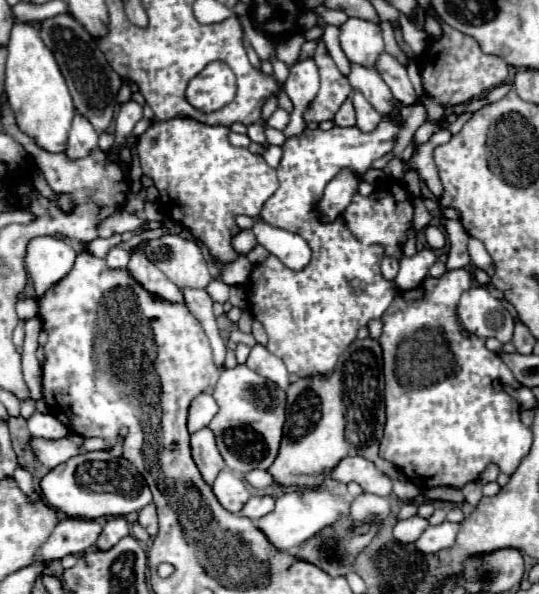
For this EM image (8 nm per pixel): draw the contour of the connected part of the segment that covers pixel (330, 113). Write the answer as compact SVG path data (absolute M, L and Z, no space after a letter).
M319 41L317 49L315 49L315 63L317 63L319 75L321 75L321 89L307 109L307 123L309 121L321 123L321 121L333 119L339 105L343 103L343 99L349 97L349 93L351 93L351 85L349 85L347 77L343 77L339 73L337 65L329 57L323 41Z

